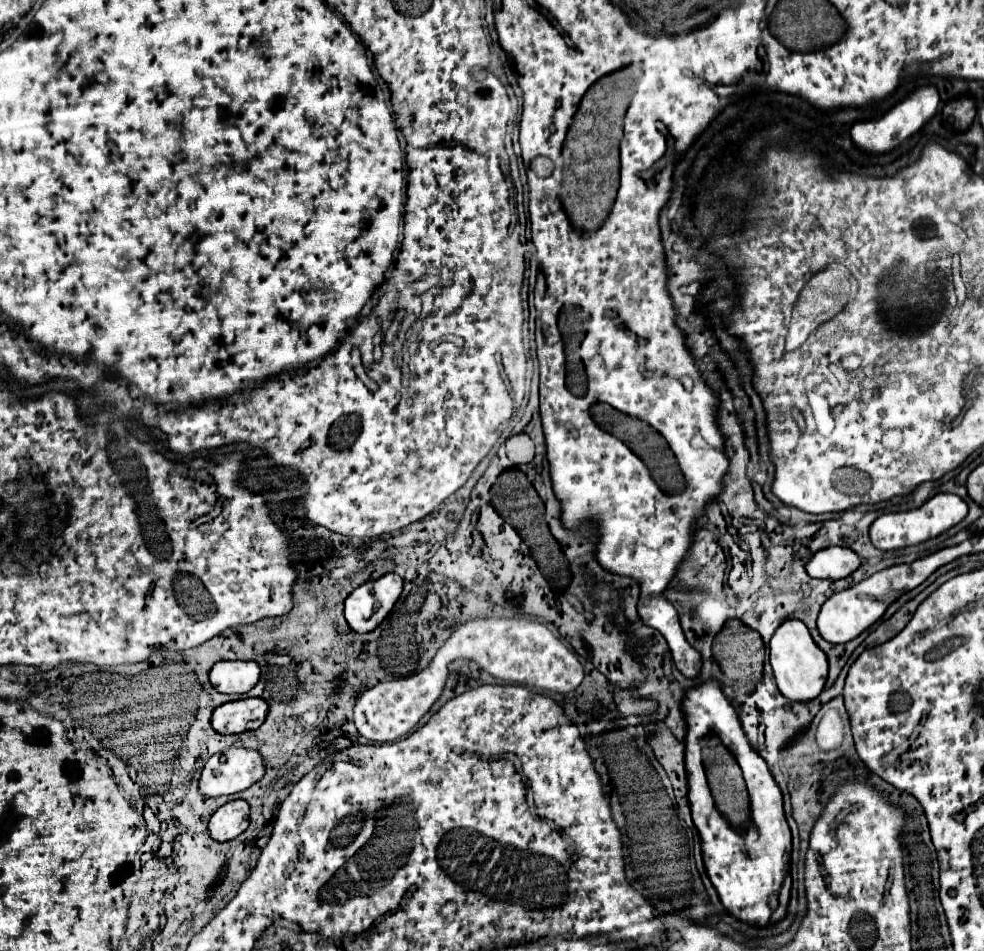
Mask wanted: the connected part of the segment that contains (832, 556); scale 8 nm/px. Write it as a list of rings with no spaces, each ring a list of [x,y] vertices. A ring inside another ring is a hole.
[[[831,546],[827,550],[819,550],[807,564],[807,574],[811,578],[829,578],[839,580],[851,576],[859,568],[861,560],[851,548]]]

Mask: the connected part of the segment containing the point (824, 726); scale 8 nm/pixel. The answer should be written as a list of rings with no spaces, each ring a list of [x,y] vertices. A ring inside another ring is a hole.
[[[829,710],[817,726],[817,744],[823,752],[831,752],[841,746],[843,738],[845,738],[845,728],[841,714],[837,710]]]

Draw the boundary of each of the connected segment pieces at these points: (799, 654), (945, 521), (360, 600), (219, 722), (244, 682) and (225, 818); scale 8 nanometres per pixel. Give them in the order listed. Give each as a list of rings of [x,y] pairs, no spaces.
[[[787,620],[777,628],[777,632],[769,642],[769,656],[777,686],[785,698],[793,702],[801,702],[819,696],[827,680],[827,656],[813,642],[807,626],[801,620]]]
[[[937,494],[931,500],[927,500],[921,508],[909,510],[909,512],[897,512],[897,514],[883,514],[871,524],[871,542],[879,550],[897,550],[907,546],[917,546],[921,542],[927,542],[933,536],[943,534],[945,530],[953,528],[967,516],[967,504],[957,494]]]
[[[395,572],[383,574],[355,588],[345,600],[345,620],[355,632],[371,632],[391,612],[403,590],[403,578]]]
[[[243,698],[217,706],[211,716],[211,726],[219,734],[237,734],[259,728],[265,716],[267,702],[261,698]]]
[[[219,660],[209,672],[209,682],[219,692],[227,694],[245,694],[249,692],[259,680],[259,666],[255,662],[241,662],[241,660]]]
[[[233,800],[213,812],[209,820],[209,836],[217,842],[237,838],[249,826],[249,804],[245,800]]]

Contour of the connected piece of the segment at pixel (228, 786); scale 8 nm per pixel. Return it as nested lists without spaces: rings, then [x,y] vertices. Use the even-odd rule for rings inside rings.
[[[227,748],[225,752],[211,756],[203,766],[199,792],[207,798],[235,794],[261,780],[263,772],[265,764],[255,750]]]

